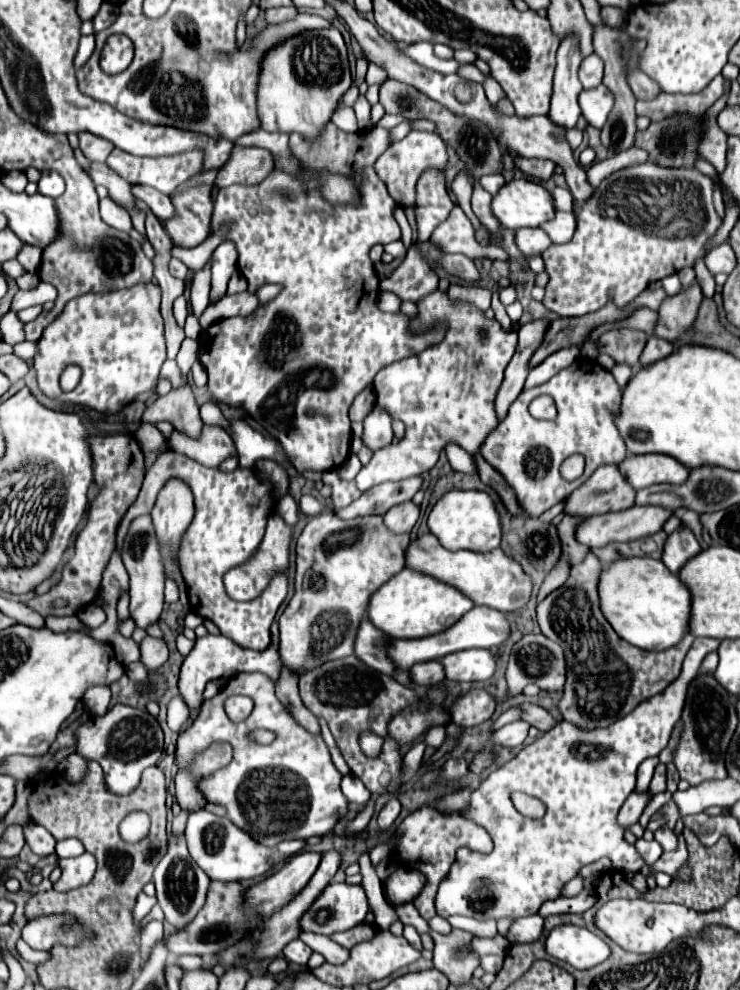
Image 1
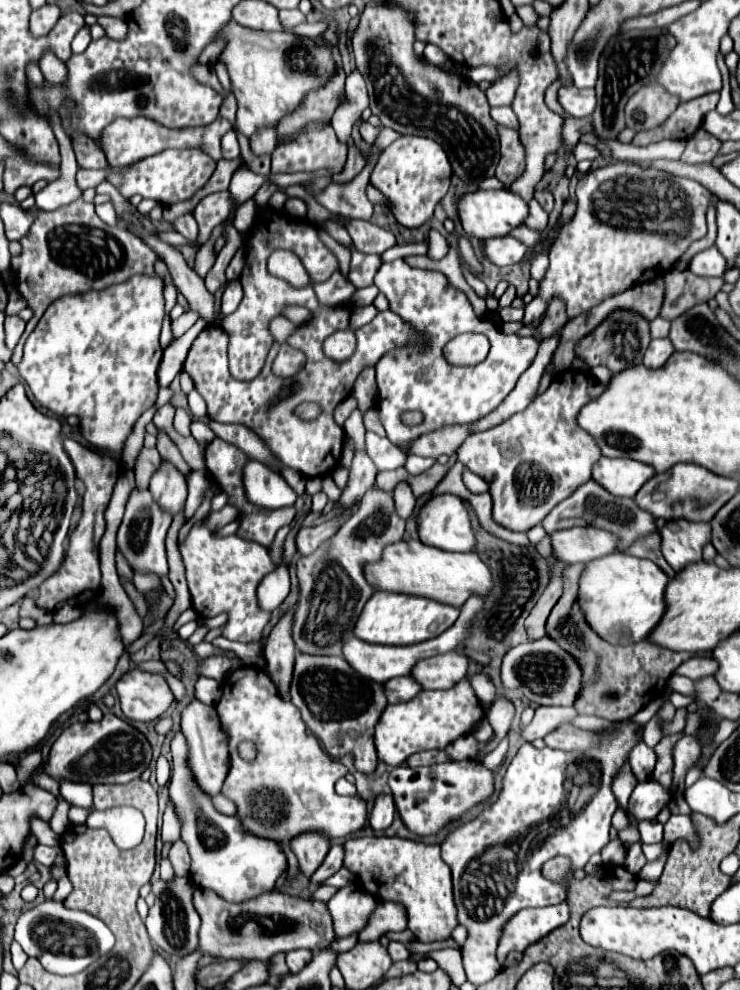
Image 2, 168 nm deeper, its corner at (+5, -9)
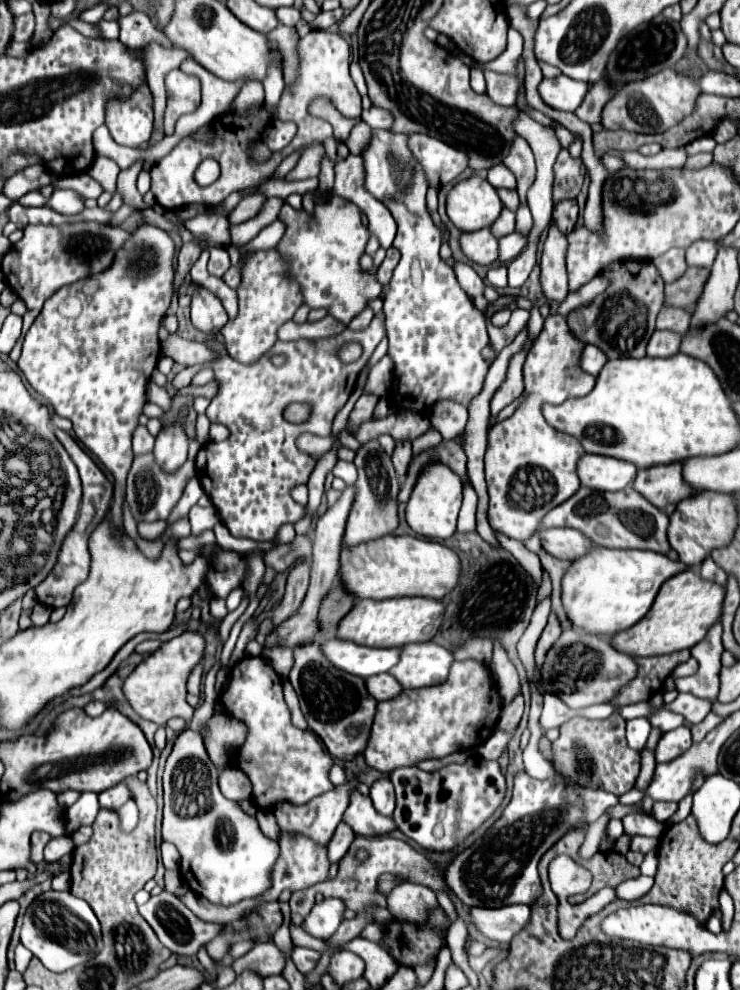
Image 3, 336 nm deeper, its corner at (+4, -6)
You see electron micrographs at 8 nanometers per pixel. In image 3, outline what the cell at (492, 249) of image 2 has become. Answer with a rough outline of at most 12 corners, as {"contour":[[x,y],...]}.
{"contour":[[490,229],[460,235],[462,253],[476,265],[492,265],[498,239]]}

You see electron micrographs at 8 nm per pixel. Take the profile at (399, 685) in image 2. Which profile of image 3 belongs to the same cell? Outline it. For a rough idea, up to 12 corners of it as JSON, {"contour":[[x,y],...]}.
{"contour":[[392,675],[366,679],[366,689],[376,701],[386,701],[402,691]]}

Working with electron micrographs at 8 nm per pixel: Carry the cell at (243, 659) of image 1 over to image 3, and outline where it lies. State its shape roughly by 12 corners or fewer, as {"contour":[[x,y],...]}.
{"contour":[[212,715],[206,743],[212,763],[224,769],[228,747],[242,747],[246,725],[230,715]]}

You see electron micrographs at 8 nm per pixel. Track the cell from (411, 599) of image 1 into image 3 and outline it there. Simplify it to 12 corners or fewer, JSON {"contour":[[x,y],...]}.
{"contour":[[428,597],[362,599],[338,639],[366,647],[430,641],[444,607]]}

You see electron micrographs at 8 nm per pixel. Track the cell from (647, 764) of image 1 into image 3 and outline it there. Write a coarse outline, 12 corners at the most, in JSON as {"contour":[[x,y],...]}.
{"contour":[[646,719],[626,721],[626,739],[642,749],[652,725]]}

